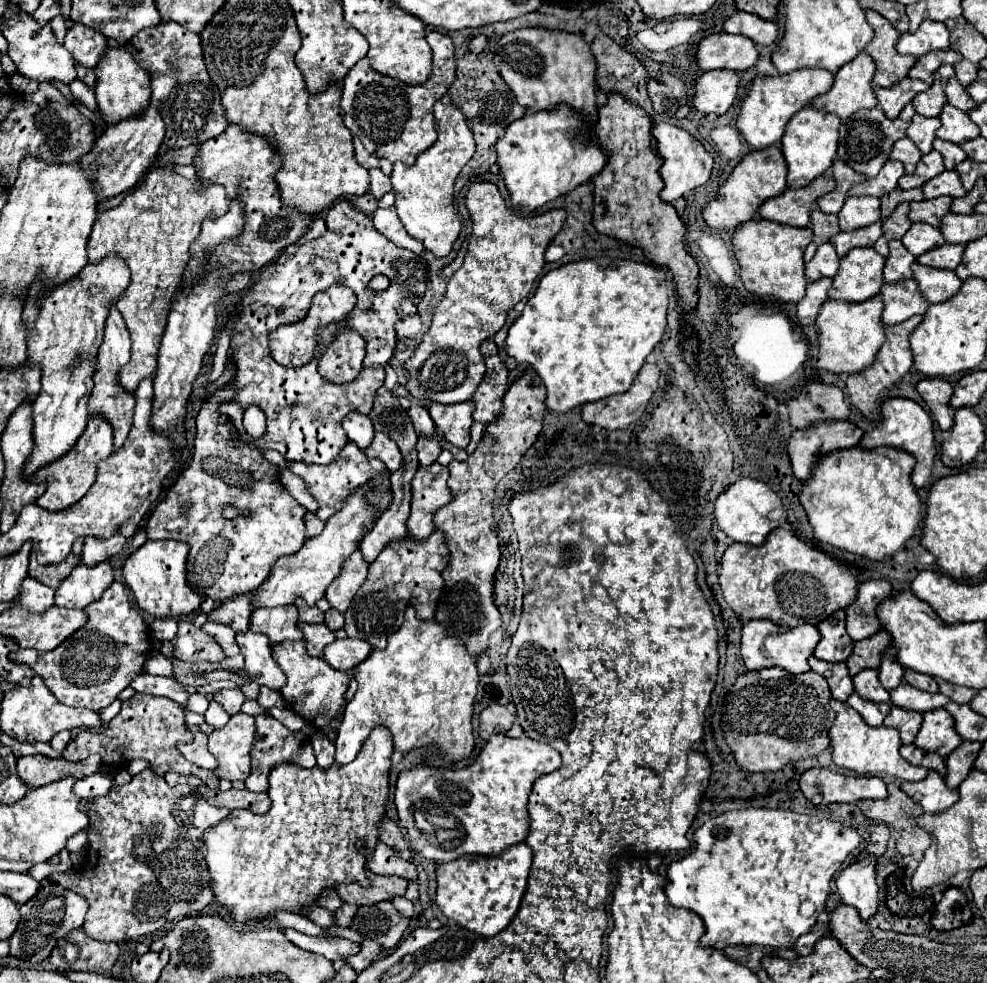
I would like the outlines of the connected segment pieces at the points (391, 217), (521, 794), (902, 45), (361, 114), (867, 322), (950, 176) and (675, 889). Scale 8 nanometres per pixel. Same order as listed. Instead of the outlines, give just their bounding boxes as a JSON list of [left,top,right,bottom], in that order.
[[373,206,425,254],[395,734,561,864],[895,20,949,58],[341,30,455,166],[817,296,883,374],[923,170,965,200],[665,808,863,948]]

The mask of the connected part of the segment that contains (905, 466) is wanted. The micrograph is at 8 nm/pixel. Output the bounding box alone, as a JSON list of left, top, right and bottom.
[799,446,921,560]

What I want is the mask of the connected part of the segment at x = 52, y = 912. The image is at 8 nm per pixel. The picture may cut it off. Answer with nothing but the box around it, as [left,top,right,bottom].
[9,882,87,964]

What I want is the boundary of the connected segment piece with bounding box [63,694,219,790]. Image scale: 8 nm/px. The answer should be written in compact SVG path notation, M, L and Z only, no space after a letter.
M135 694L133 698L123 702L121 712L101 732L79 730L77 736L73 738L73 742L63 750L63 758L71 760L71 762L79 762L79 760L85 760L89 754L99 754L103 766L111 766L111 768L123 768L131 760L145 760L145 762L149 762L149 768L157 776L163 776L167 772L197 776L207 786L217 790L219 788L219 778L213 772L201 770L201 768L189 764L179 754L177 744L179 742L191 742L191 738L193 738L193 734L185 728L183 708L179 704L175 704L169 698Z

